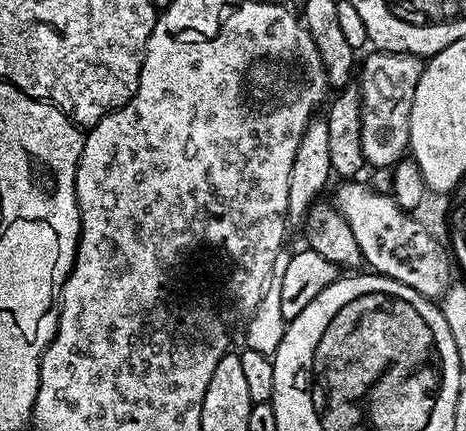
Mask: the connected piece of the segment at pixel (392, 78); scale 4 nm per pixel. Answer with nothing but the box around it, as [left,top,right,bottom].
[357,51,425,169]

